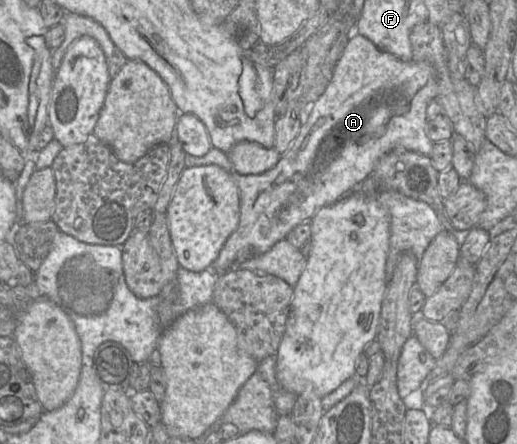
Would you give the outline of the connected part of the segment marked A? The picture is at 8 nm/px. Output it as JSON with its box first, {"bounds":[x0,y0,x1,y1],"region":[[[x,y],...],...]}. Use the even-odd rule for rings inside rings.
{"bounds":[212,34,437,274],"region":[[[360,34],[352,37],[335,66],[325,92],[310,107],[307,123],[301,126],[297,137],[278,163],[258,175],[232,172],[240,194],[239,223],[222,246],[212,270],[220,274],[267,252],[296,226],[309,222],[319,209],[353,191],[372,174],[378,161],[389,151],[404,148],[430,156],[434,143],[426,134],[426,110],[430,102],[435,100],[437,88],[436,72],[428,63],[402,61],[382,51]]]}

